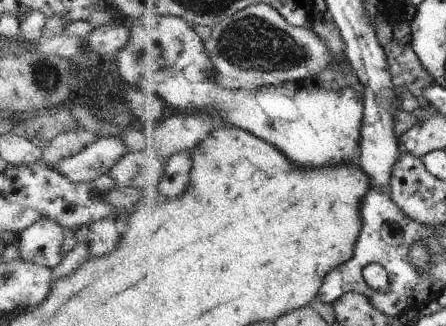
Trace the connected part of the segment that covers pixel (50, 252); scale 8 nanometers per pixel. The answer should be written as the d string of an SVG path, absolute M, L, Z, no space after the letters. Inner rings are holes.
M41 218L18 234L20 259L55 269L62 262L65 232L59 224Z

